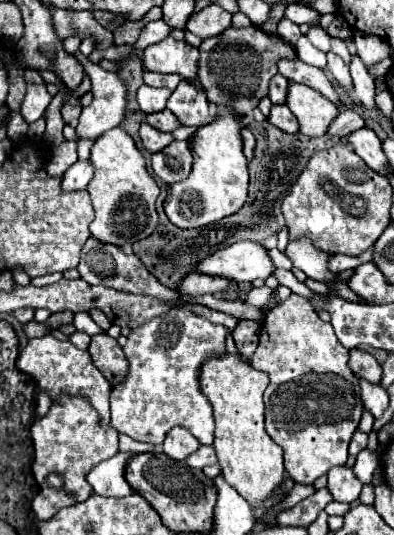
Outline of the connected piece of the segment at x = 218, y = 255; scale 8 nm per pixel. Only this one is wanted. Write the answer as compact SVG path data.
M239 241L231 247L207 255L193 265L197 273L213 277L225 277L235 283L253 283L255 279L267 279L273 273L273 263L267 251L253 241Z

